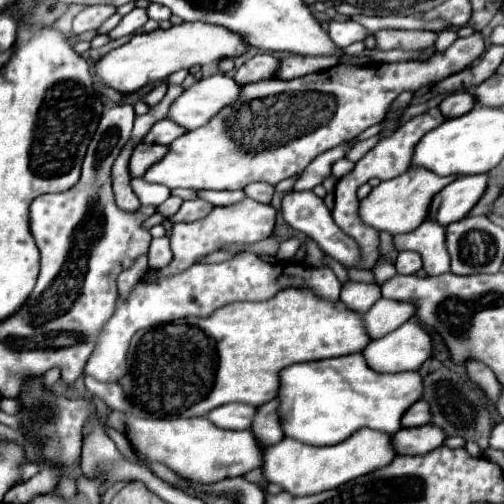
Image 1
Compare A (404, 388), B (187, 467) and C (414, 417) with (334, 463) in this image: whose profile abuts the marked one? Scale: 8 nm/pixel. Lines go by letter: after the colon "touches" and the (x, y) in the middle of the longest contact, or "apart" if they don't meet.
A: touches (337, 442)
B: touches (260, 457)
C: apart

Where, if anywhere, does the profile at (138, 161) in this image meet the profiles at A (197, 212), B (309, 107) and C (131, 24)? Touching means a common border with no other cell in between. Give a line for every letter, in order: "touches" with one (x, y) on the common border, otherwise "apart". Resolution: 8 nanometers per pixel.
A: apart
B: touches (155, 161)
C: apart

